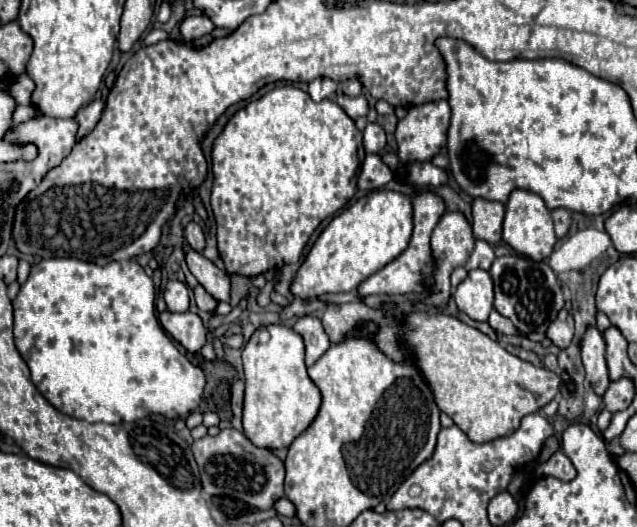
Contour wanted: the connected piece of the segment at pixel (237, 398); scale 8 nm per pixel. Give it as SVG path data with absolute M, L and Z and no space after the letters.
M235 380L231 386L231 410L235 416L241 416L243 408L243 380Z

